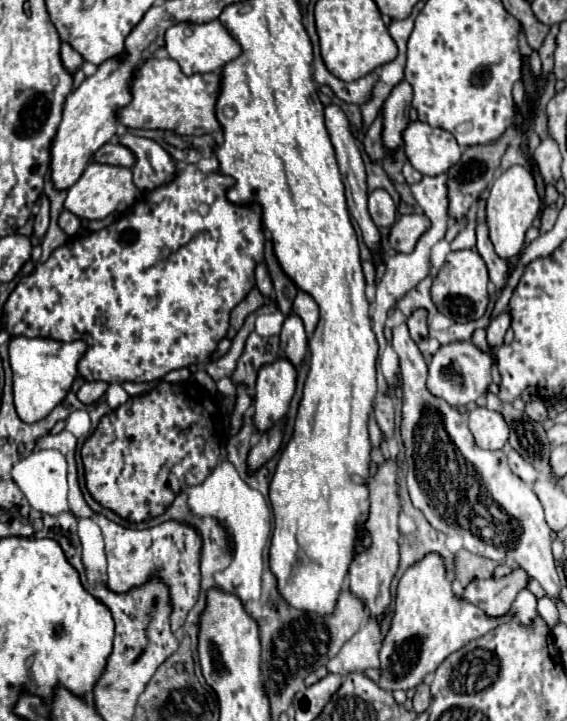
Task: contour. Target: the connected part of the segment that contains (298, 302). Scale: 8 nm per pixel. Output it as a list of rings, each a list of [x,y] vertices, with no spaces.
[[[303,290],[297,292],[295,302],[293,302],[293,312],[303,320],[307,334],[313,334],[313,330],[319,322],[319,306],[307,292],[303,292]]]

